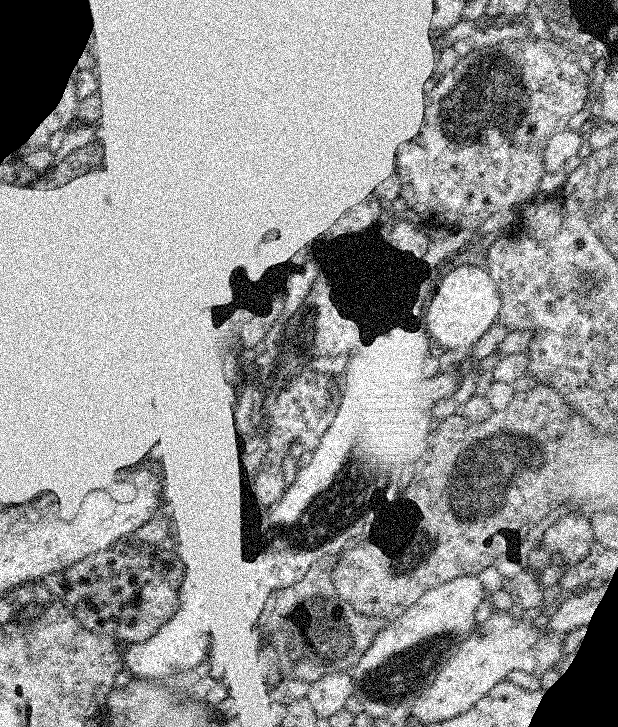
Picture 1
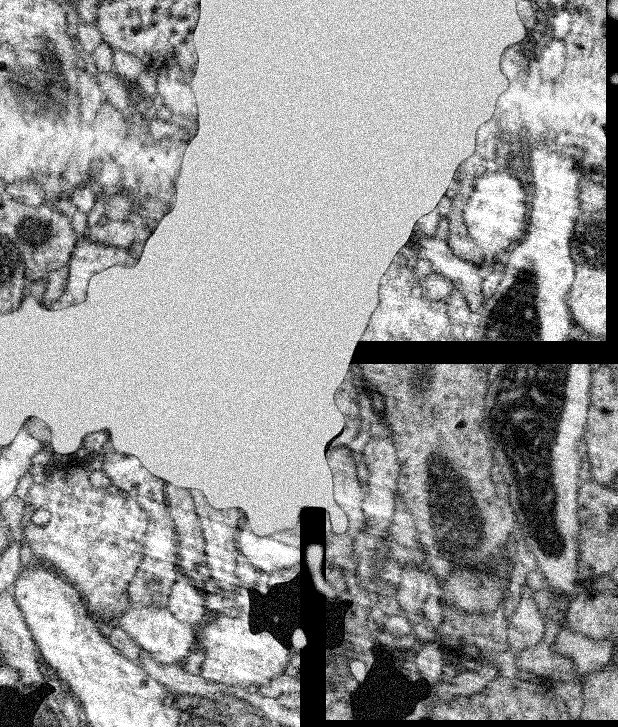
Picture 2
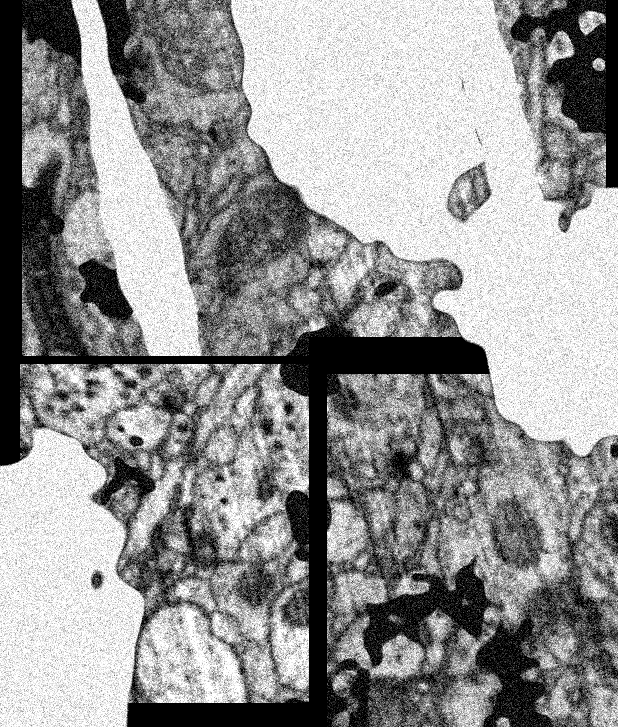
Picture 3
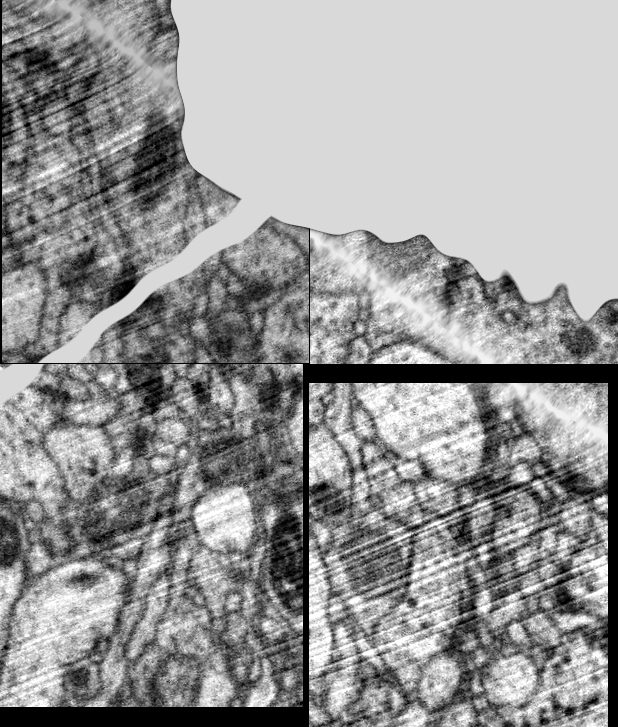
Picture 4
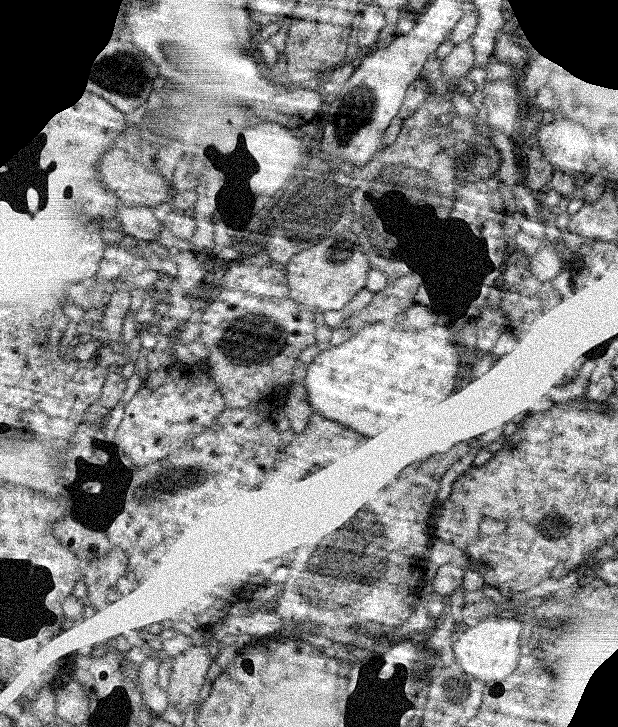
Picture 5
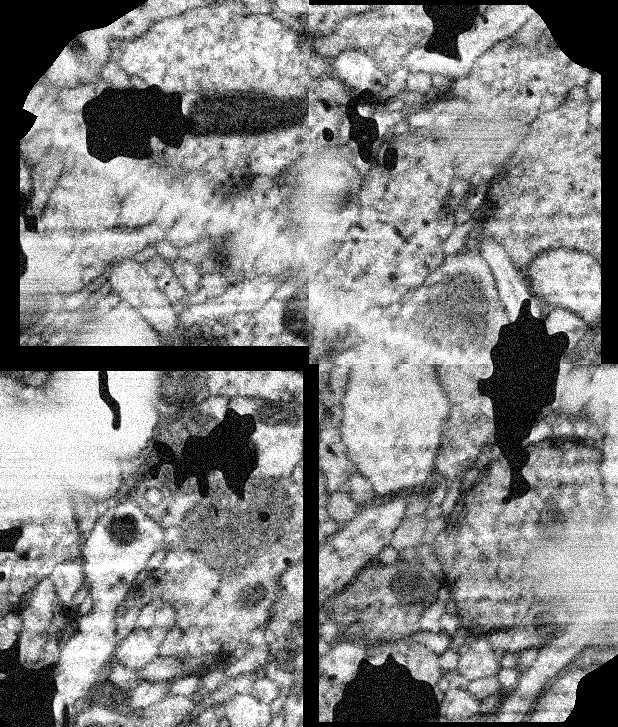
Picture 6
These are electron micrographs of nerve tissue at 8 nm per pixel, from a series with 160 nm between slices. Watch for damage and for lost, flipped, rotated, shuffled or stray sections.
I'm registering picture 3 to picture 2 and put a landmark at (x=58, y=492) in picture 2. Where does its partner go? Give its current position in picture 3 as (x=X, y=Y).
(x=536, y=490)

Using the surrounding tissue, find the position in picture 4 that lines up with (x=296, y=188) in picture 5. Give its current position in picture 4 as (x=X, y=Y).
(x=261, y=505)

